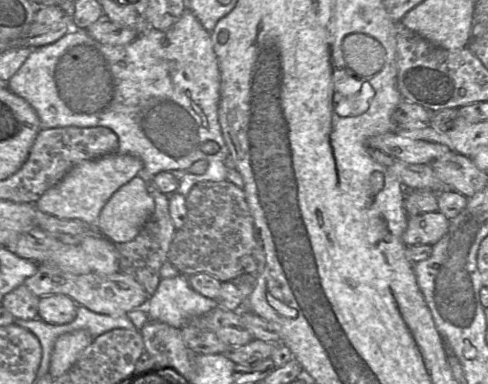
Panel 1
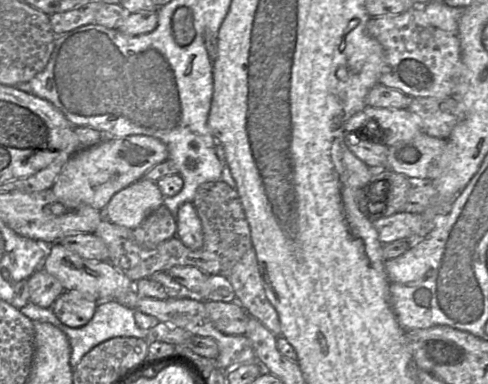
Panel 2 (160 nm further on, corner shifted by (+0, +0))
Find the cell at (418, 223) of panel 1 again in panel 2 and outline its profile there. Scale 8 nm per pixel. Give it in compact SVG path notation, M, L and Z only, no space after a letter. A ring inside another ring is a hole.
M398 212L373 220L381 243L407 240L416 236L422 228L423 217L419 213Z

